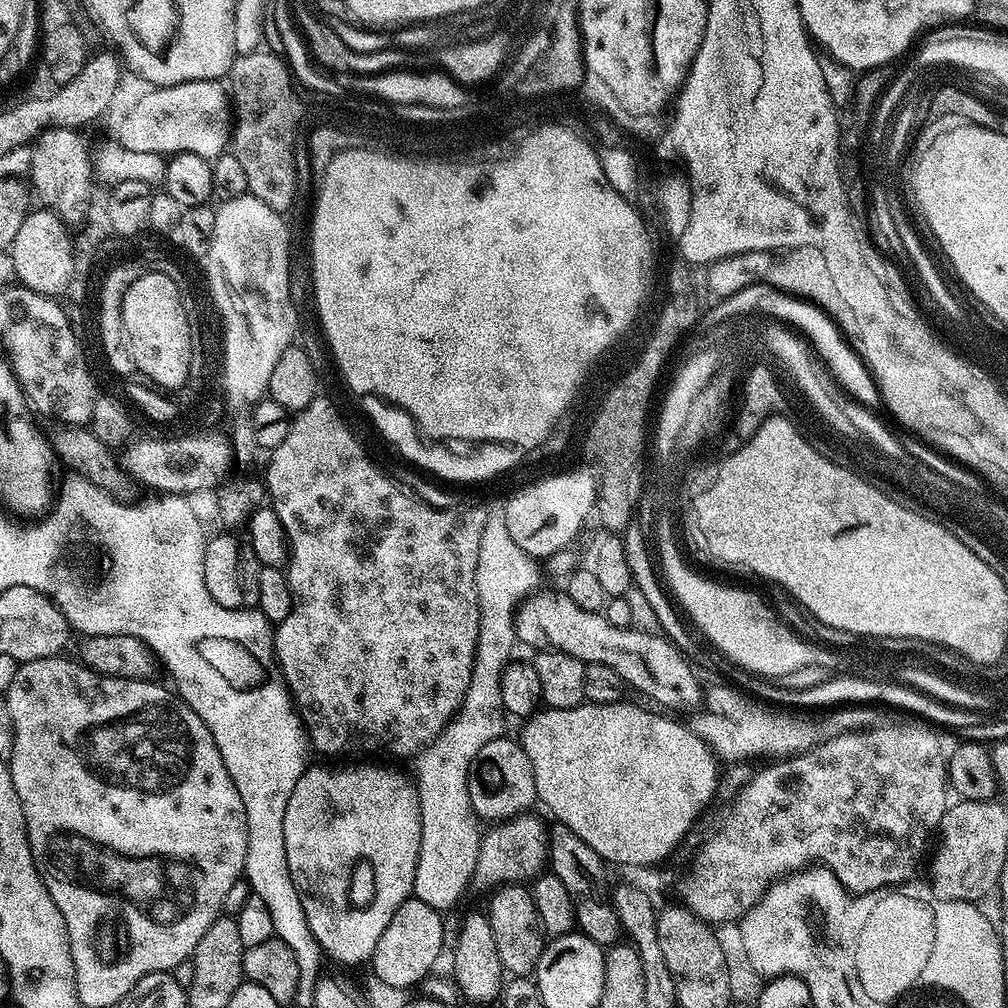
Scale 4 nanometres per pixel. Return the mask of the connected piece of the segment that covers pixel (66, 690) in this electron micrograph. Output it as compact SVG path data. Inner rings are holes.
M58 655L48 658L40 658L38 661L26 661L17 667L14 674L14 682L10 682L7 690L8 705L10 706L10 718L14 722L14 750L12 758L8 761L8 769L12 771L12 781L14 782L14 790L18 790L18 802L22 802L22 814L26 818L26 834L30 842L30 850L34 858L34 866L38 870L38 874L42 878L42 882L46 886L46 890L50 890L50 898L54 898L54 906L58 906L58 910L62 914L62 918L66 922L66 930L68 938L76 938L76 936L86 936L90 932L88 926L88 895L101 896L101 899L107 900L107 911L109 919L116 924L123 925L128 921L128 911L135 911L137 915L148 920L149 924L155 924L156 930L150 930L148 936L140 930L136 930L134 938L126 938L126 951L128 952L128 985L134 987L138 981L146 974L151 972L172 972L179 966L183 960L191 960L194 950L198 946L202 934L206 934L206 930L210 930L210 926L216 921L216 917L221 915L224 903L226 902L226 893L230 891L230 886L234 886L234 882L238 882L244 876L244 863L246 862L246 846L248 845L248 831L246 830L246 810L242 806L242 798L238 798L238 790L234 786L234 782L230 778L230 774L226 770L226 762L222 762L222 754L218 754L218 746L214 742L214 738L210 734L210 730L206 730L206 722L202 722L202 718L198 718L198 714L189 704L185 704L175 691L163 688L160 684L152 684L151 679L147 680L127 680L126 678L114 678L113 676L103 676L100 672L95 672L93 668L86 667L79 659L67 660L67 655Z

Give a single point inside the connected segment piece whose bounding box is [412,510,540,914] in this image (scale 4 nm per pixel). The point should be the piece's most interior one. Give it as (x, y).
(451, 832)

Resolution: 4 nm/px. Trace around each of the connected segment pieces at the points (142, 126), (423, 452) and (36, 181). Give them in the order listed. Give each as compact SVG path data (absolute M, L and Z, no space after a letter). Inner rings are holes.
M195 80L190 83L175 84L172 87L157 88L157 91L142 100L130 114L125 114L119 107L112 107L106 114L109 135L124 149L138 153L158 153L173 156L178 153L198 154L209 160L223 155L229 147L233 125L232 104L227 89L217 80Z
M364 396L362 402L369 422L380 431L381 438L386 443L393 444L398 455L405 456L410 463L417 464L422 471L429 472L440 480L449 480L452 484L480 484L483 480L492 480L521 463L516 452L504 452L504 448L499 448L496 442L481 443L477 452L451 452L448 449L451 447L425 439L410 414L406 414L406 410L387 404L376 396Z
M47 128L45 132L40 133L39 136L36 137L34 143L31 145L30 151L32 154L32 167L30 169L30 177L32 176L32 184L36 187L36 194L34 190L34 196L36 196L40 200L56 200L56 205L54 205L54 211L57 216L60 217L61 220L65 222L71 222L71 220L76 220L79 218L87 217L89 205L87 203L84 204L84 199L87 198L88 192L84 188L88 188L91 184L94 184L94 160L93 157L90 155L90 148L88 152L88 144L86 141L80 137L81 133L77 131L75 128Z

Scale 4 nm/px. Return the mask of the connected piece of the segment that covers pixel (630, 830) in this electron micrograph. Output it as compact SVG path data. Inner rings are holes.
M585 702L573 708L545 707L543 710L537 710L523 721L522 743L526 758L530 758L530 766L534 770L534 782L539 803L541 805L544 803L556 815L555 819L567 826L569 832L578 834L578 838L582 838L582 842L586 842L586 846L590 846L590 850L594 850L600 855L601 861L612 866L622 863L630 863L633 866L660 866L662 865L660 863L675 850L676 843L691 830L692 823L700 816L700 811L708 803L710 805L713 803L718 779L718 768L716 772L718 760L707 743L692 728L690 730L679 724L678 721L671 720L668 716L659 716L656 712L647 712L646 709L639 708L636 704L628 703L589 704Z

